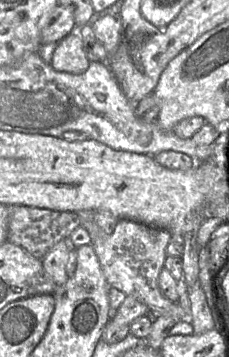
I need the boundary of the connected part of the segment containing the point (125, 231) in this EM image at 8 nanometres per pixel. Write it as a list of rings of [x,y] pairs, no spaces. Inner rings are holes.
[[[95,211],[76,212],[79,215],[80,227],[86,229],[102,271],[108,284],[127,296],[132,296],[144,303],[155,316],[169,316],[176,322],[191,323],[191,309],[187,314],[176,302],[167,299],[158,286],[158,278],[167,258],[166,248],[172,234],[164,229],[151,227],[130,219],[119,219],[112,234],[105,234],[95,221]]]

